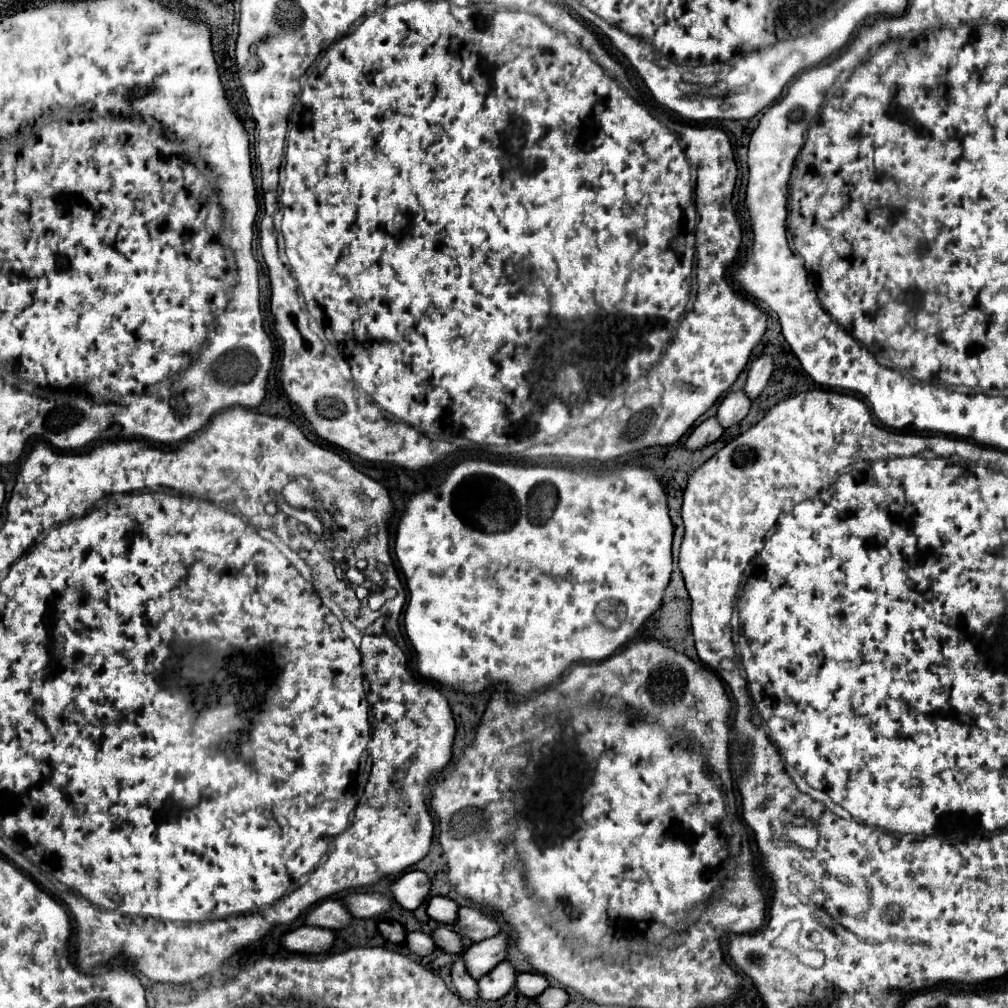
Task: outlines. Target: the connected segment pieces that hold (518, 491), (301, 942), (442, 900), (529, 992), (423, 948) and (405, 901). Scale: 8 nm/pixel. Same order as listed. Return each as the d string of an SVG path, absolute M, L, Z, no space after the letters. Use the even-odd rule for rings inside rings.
M486 460L460 462L448 472L440 486L414 492L408 498L406 510L396 530L394 552L410 592L404 614L404 628L414 650L418 652L418 672L428 680L436 680L444 686L452 686L468 694L478 694L494 684L506 684L516 694L530 694L532 690L560 678L560 674L572 662L606 660L618 648L628 644L646 622L646 618L658 610L662 592L668 586L672 574L672 532L674 526L668 516L666 492L654 472L642 466L620 466L611 472L593 472L584 468L516 466Z
M300 926L296 930L286 932L280 938L280 944L298 954L324 954L332 948L334 932L326 928L312 928L312 926Z
M434 896L428 900L428 916L440 924L452 926L456 922L456 912L458 904L446 896Z
M520 972L516 974L516 988L528 998L536 998L548 988L548 980L536 972Z
M406 932L404 946L410 948L418 956L428 956L428 954L432 954L436 950L432 938L428 934L424 934L424 932Z
M410 870L406 874L402 874L400 878L396 878L390 884L392 896L394 900L404 908L404 910L416 910L424 898L428 896L430 890L430 880L424 872L418 870Z

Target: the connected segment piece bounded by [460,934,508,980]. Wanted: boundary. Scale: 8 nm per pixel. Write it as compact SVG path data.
M504 934L492 936L488 940L476 942L470 948L466 948L462 952L462 960L468 968L470 976L476 976L476 980L484 974L488 974L496 964L500 964L506 958L506 948L508 948L508 940Z

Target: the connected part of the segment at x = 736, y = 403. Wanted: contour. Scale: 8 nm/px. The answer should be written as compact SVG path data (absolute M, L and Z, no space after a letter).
M742 390L726 394L726 398L722 400L722 404L718 408L718 414L716 414L716 418L720 420L720 426L730 428L730 426L738 424L742 418L746 418L746 414L750 410L750 404L752 404L750 398Z

